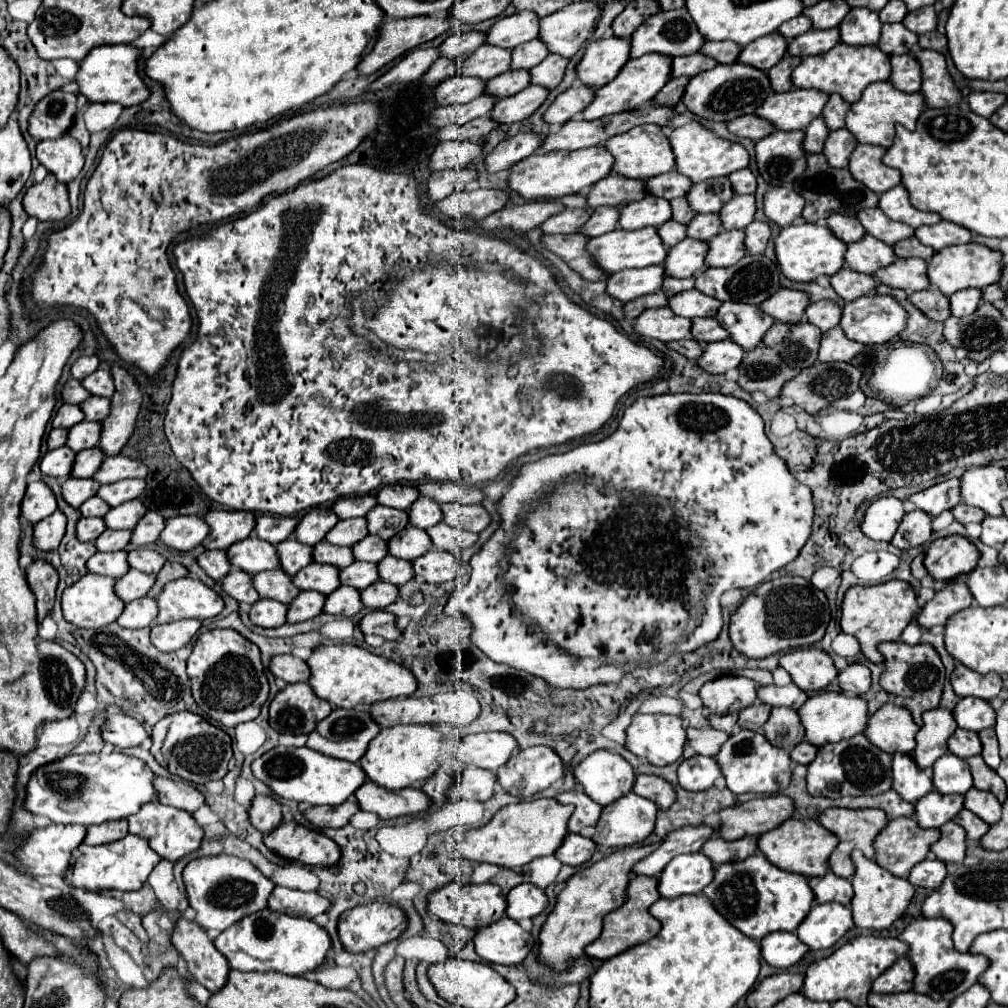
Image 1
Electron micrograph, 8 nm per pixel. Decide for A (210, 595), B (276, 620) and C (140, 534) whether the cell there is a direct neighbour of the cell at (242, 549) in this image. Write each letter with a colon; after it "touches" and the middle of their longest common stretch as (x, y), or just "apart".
A: apart
B: apart
C: apart

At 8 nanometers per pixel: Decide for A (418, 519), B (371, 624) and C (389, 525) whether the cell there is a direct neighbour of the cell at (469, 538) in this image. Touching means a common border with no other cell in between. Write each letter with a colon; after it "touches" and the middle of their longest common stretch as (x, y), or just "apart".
A: touches (434, 525)
B: apart
C: apart

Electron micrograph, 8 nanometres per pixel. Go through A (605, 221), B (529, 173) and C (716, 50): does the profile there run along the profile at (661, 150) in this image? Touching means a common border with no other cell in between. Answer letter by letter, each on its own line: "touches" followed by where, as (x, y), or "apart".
A: apart
B: touches (612, 156)
C: apart

